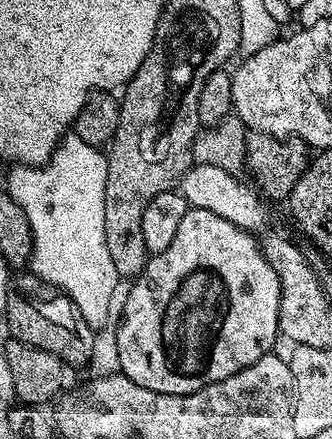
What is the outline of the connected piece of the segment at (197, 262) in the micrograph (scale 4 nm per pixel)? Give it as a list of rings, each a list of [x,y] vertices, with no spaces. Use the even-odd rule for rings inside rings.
[[[193,207],[182,217],[178,224],[178,234],[170,246],[162,249],[162,253],[151,256],[141,275],[131,280],[128,296],[124,299],[124,312],[120,315],[120,324],[116,327],[116,355],[120,358],[119,370],[134,385],[142,385],[142,389],[154,389],[154,393],[170,393],[171,395],[189,395],[211,383],[226,381],[226,377],[234,377],[242,369],[254,365],[263,355],[269,354],[280,335],[278,325],[278,305],[280,304],[280,281],[278,273],[270,267],[270,261],[260,251],[260,244],[253,232],[246,231],[232,224],[225,217],[220,217],[208,209]]]

